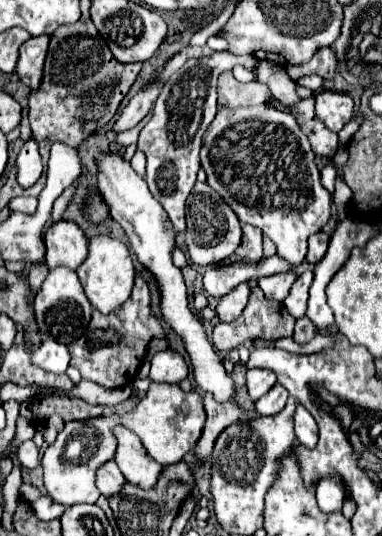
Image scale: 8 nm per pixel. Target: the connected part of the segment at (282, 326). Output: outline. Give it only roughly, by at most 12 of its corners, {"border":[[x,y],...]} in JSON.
{"border":[[259,286],[231,324],[217,324],[213,346],[227,356],[245,340],[293,336],[295,318]]}

